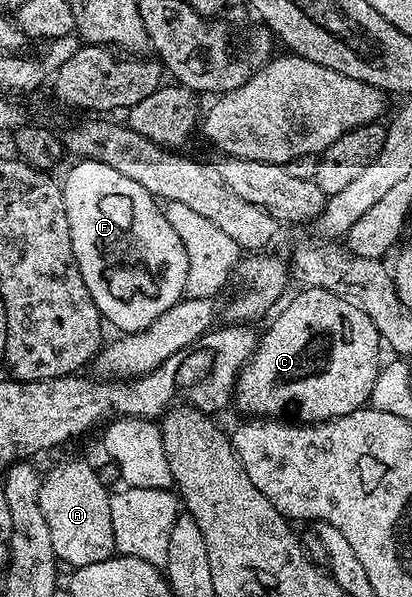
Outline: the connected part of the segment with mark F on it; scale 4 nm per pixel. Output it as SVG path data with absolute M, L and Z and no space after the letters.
M81 159L78 162L78 165L70 167L69 174L66 175L65 181L63 180L61 198L63 199L63 211L67 217L67 227L71 233L71 251L75 255L75 263L79 267L79 275L83 275L83 283L87 287L87 291L91 295L95 307L100 311L102 318L108 324L110 321L115 328L121 329L117 331L120 331L122 334L139 333L151 327L176 301L182 300L185 293L185 284L187 283L187 267L189 266L185 242L182 234L180 232L177 234L176 227L165 218L164 211L160 209L162 206L154 198L150 197L148 193L144 192L141 186L135 184L119 171L115 171L111 166L102 161Z

